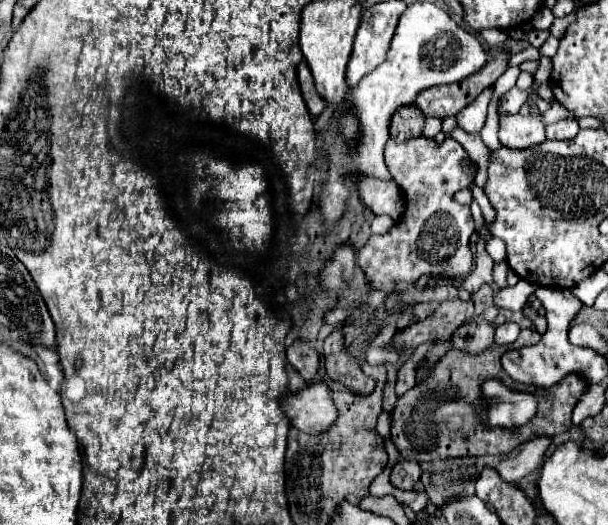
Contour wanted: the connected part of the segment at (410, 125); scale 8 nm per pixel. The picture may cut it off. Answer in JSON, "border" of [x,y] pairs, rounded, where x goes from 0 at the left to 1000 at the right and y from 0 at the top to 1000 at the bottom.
{"border":[[[684,200],[658,204],[641,227],[641,257],[651,269],[694,257],[694,246],[697,246],[697,215]]]}

